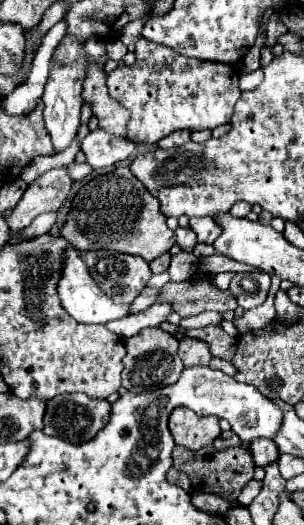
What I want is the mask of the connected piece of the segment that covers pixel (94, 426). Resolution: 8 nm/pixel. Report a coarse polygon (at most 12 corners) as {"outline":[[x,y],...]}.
{"outline":[[83,393],[47,401],[43,433],[91,441],[111,403]]}

